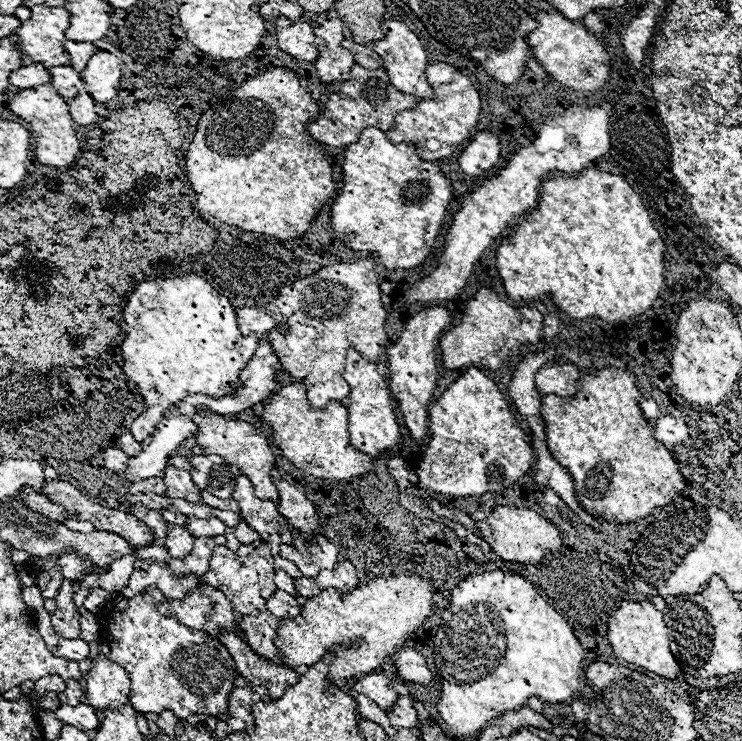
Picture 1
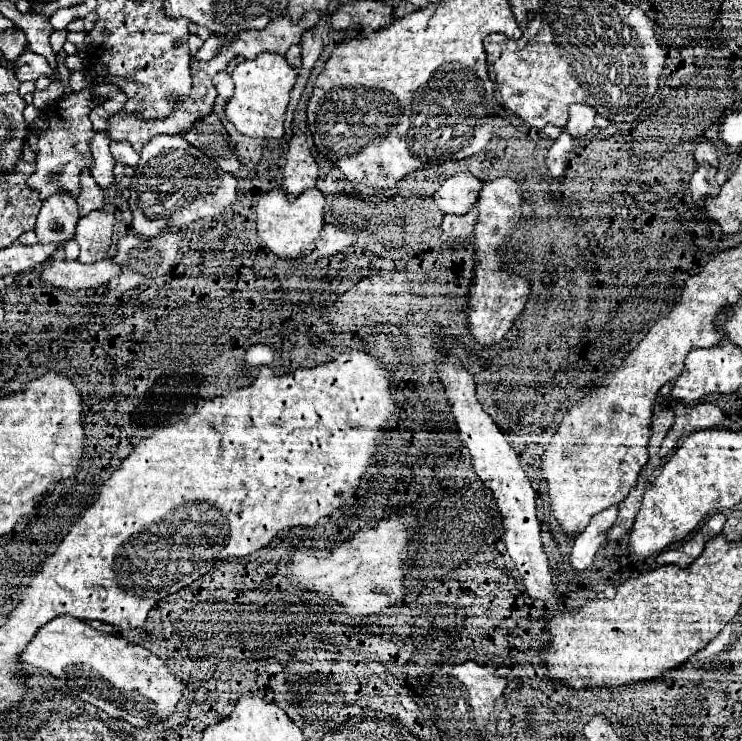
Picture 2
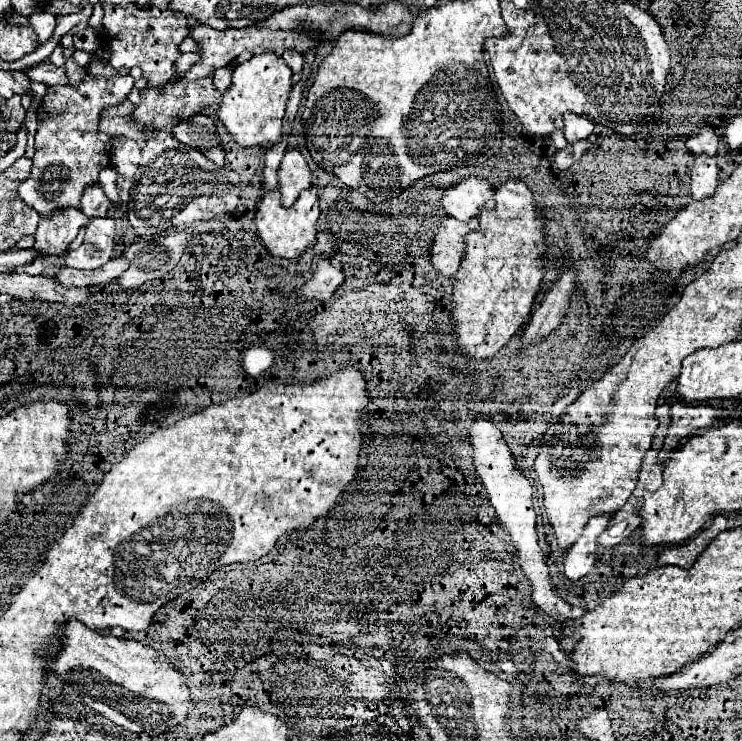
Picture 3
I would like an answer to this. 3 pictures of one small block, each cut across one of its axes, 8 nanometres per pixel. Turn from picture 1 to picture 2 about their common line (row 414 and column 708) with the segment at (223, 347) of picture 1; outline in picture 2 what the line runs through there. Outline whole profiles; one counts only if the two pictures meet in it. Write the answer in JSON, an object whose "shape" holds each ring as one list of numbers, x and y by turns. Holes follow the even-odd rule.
{"shape":[[709,141,701,142,694,150,694,158,698,164,708,162,712,166,718,166,718,154,716,147]]}

